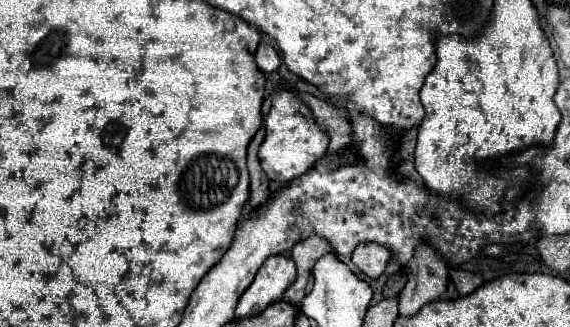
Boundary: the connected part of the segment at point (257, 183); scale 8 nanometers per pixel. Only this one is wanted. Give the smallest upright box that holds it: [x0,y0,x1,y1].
[248,128,272,210]

